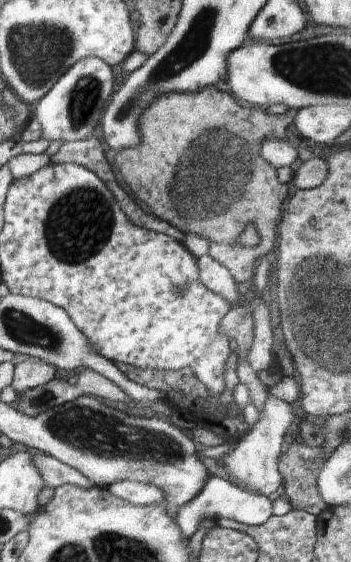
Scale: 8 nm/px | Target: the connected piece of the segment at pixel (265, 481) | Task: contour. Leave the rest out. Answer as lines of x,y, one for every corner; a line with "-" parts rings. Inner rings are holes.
269,394
267,403
263,405
263,411
261,411
257,423
253,425
250,432
244,435
231,453
225,453
216,459
217,462
223,461
221,468
232,479
233,485
264,496
271,495
279,489
279,485
284,481
281,472
278,470
278,459
286,448
284,437
294,417
293,407
290,403

